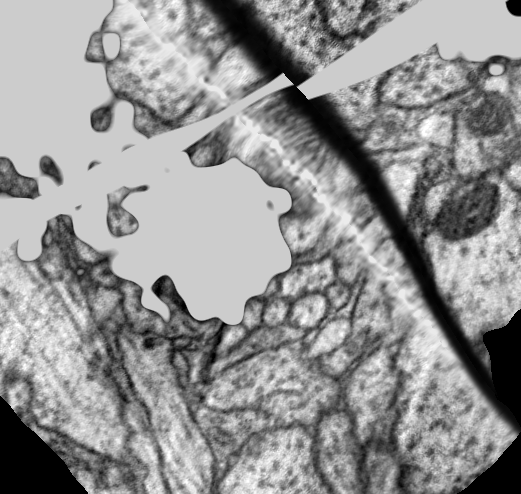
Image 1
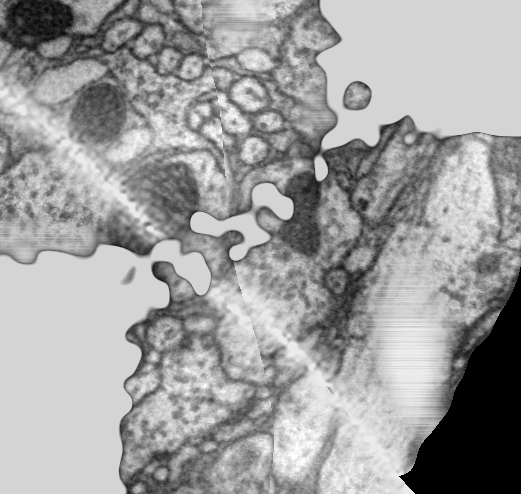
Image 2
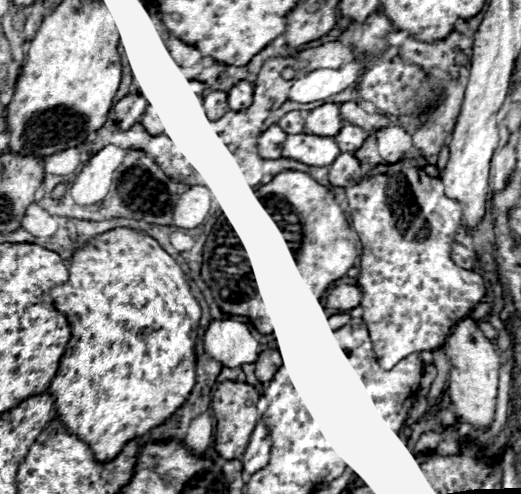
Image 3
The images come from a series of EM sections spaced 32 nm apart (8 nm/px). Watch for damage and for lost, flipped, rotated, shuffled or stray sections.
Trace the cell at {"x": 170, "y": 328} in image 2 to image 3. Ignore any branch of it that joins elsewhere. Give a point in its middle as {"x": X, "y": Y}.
{"x": 268, "y": 364}

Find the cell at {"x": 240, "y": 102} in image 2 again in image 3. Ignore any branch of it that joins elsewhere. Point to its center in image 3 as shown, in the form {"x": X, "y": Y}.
{"x": 326, "y": 121}

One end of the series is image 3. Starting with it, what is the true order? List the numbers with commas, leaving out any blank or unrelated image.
3, 1, 2

